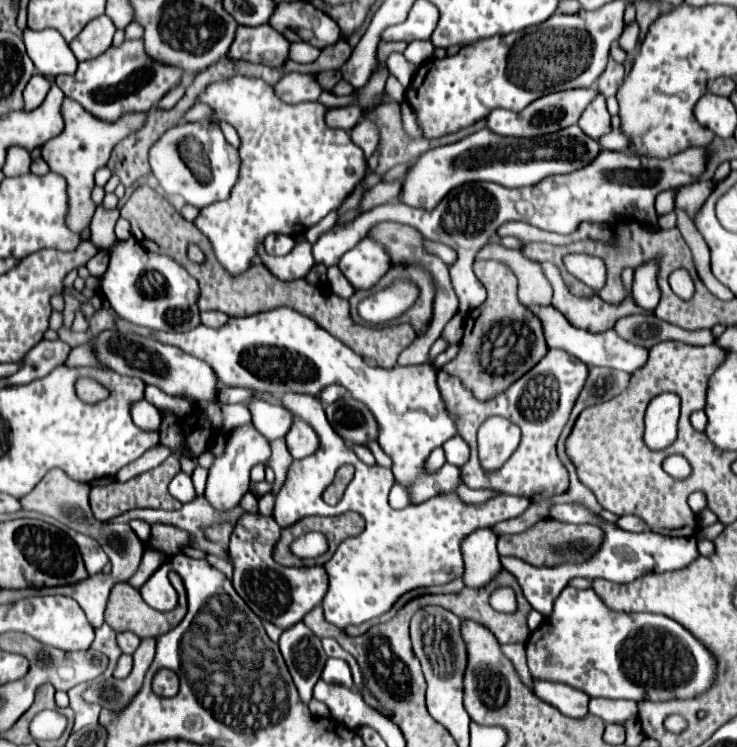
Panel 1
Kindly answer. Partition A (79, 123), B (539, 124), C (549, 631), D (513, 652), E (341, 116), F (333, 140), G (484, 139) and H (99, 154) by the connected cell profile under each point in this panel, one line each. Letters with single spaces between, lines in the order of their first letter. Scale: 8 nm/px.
A H
B
C
D
E
F
G

